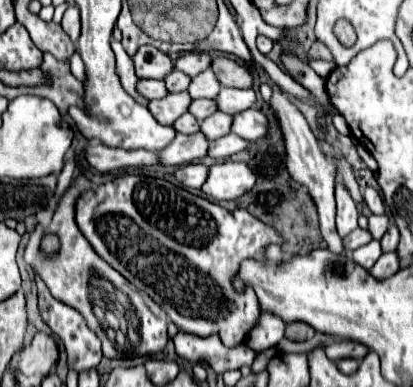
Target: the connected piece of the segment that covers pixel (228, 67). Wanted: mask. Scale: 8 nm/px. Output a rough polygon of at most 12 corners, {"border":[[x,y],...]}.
{"border":[[214,57],[210,69],[222,87],[250,89],[250,69]]}

